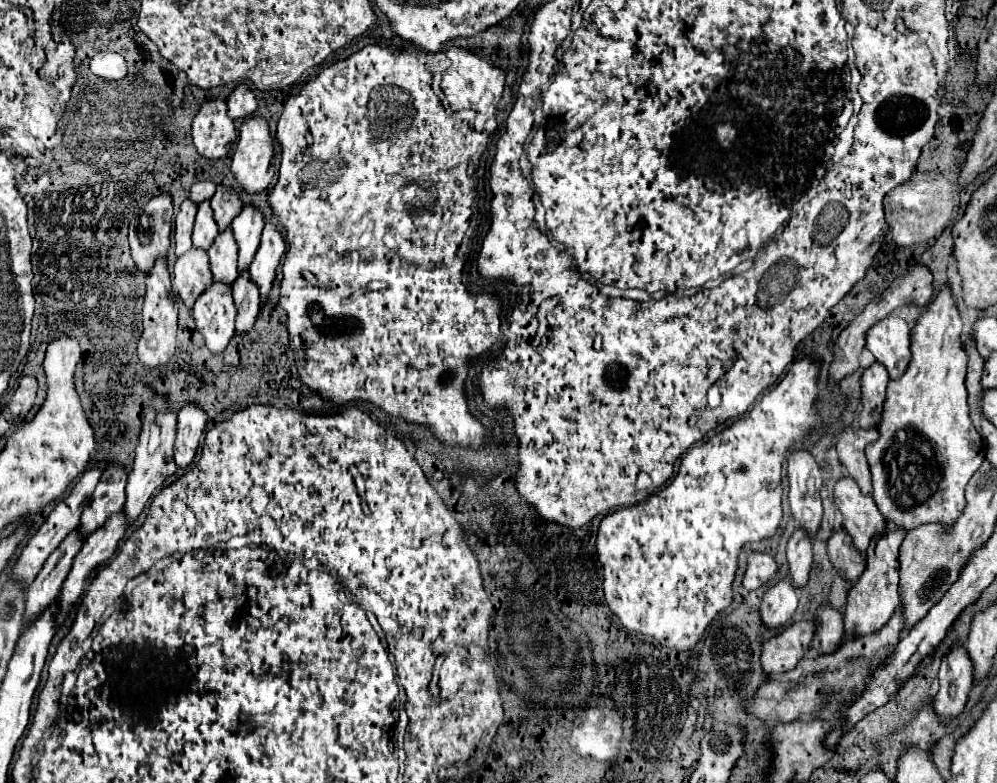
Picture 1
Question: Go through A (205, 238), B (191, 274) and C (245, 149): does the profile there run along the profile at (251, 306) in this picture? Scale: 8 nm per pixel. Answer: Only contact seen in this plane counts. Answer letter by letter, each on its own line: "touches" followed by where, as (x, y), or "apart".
A: apart
B: apart
C: apart

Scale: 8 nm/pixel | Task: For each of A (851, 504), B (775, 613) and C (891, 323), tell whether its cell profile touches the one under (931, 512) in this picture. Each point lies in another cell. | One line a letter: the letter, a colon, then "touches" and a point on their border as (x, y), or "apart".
A: touches (878, 508)
B: apart
C: touches (908, 358)

